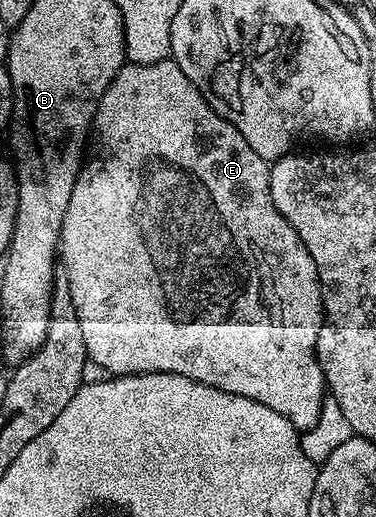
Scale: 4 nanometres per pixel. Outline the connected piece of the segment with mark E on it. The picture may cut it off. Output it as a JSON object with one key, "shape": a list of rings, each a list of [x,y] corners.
{"shape":[[[173,59],[161,60],[155,64],[127,63],[118,71],[114,81],[107,86],[106,93],[98,101],[98,108],[94,112],[92,135],[88,140],[88,155],[83,159],[82,167],[78,169],[78,176],[72,186],[72,198],[68,198],[68,210],[64,210],[64,222],[62,223],[62,233],[58,239],[58,247],[60,249],[60,268],[61,271],[68,274],[68,290],[72,290],[72,306],[76,306],[76,318],[80,318],[80,331],[84,334],[87,357],[92,362],[97,362],[99,366],[104,366],[104,370],[108,370],[111,377],[139,376],[153,372],[180,374],[184,378],[204,382],[204,386],[212,386],[216,390],[224,390],[228,394],[240,394],[244,398],[252,398],[252,402],[260,402],[260,406],[268,406],[268,410],[276,410],[276,414],[284,414],[284,418],[288,418],[288,422],[292,422],[292,426],[299,430],[316,426],[316,422],[320,418],[320,410],[328,396],[326,379],[320,370],[318,356],[314,352],[316,338],[320,338],[320,326],[324,319],[322,287],[318,281],[316,262],[312,258],[312,254],[308,254],[304,242],[300,242],[294,227],[282,217],[280,210],[276,210],[276,206],[272,202],[270,164],[264,158],[260,158],[260,154],[256,154],[256,150],[252,150],[252,146],[248,146],[248,142],[244,142],[244,134],[240,134],[240,130],[236,130],[236,126],[232,126],[232,122],[220,118],[220,114],[216,114],[216,110],[212,110],[212,106],[208,106],[208,102],[202,97],[200,90],[186,77],[184,70],[180,70],[180,66],[174,63]]]}

